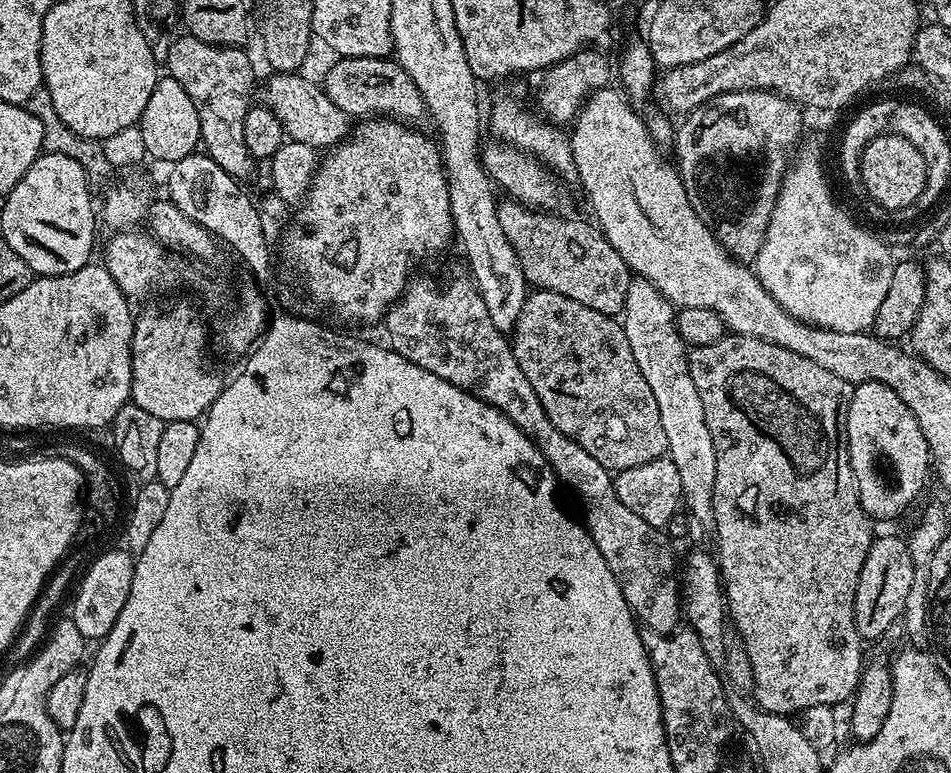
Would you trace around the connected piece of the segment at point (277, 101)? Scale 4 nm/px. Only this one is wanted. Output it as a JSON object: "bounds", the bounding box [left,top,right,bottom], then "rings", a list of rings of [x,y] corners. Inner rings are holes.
{"bounds":[263,73,350,150],"rings":[[[273,73],[263,90],[263,105],[279,118],[285,135],[317,150],[335,147],[350,132],[350,118],[330,101],[321,85],[307,82],[299,73]]]}

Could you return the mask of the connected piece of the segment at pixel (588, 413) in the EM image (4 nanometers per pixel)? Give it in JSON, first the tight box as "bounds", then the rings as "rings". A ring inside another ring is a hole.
{"bounds":[510,290,667,474],"rings":[[[536,290],[525,299],[525,304],[522,306],[521,314],[517,318],[516,326],[510,333],[510,343],[514,358],[518,358],[518,366],[522,366],[522,374],[526,374],[526,382],[530,382],[530,386],[534,386],[534,394],[538,396],[538,402],[542,404],[542,410],[546,412],[550,422],[562,434],[566,434],[566,438],[578,442],[578,446],[582,446],[582,450],[586,450],[586,454],[590,454],[597,462],[602,462],[604,468],[617,474],[624,470],[629,470],[630,467],[654,462],[655,459],[663,457],[667,453],[666,434],[662,430],[654,393],[650,390],[649,383],[642,376],[642,372],[634,360],[634,353],[630,350],[629,339],[626,338],[624,333],[624,325],[617,317],[598,314],[598,310],[590,310],[590,306],[582,306],[582,302],[574,302],[574,298],[566,298],[557,292]]]}

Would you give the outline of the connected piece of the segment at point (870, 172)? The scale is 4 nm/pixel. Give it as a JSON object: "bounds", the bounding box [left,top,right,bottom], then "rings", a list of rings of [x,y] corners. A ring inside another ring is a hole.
{"bounds":[860,130,926,214],"rings":[[[891,130],[865,146],[861,155],[860,172],[860,183],[863,190],[868,191],[869,198],[874,203],[889,208],[892,214],[915,204],[918,194],[922,194],[926,186],[926,161],[922,154],[906,138]]]}

